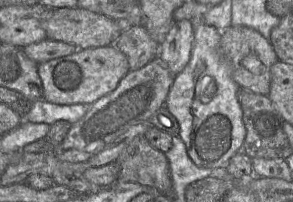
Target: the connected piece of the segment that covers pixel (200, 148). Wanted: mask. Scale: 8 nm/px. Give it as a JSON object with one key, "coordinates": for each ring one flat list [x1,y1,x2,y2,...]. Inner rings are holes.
{"coordinates":[[191,20,194,25,194,46,191,58,184,70,175,76,165,107,179,123,179,137,186,145,191,160,200,168,224,169,229,159,242,151,246,128,238,100,240,86,232,78,232,70,221,48,221,31,201,20]]}

